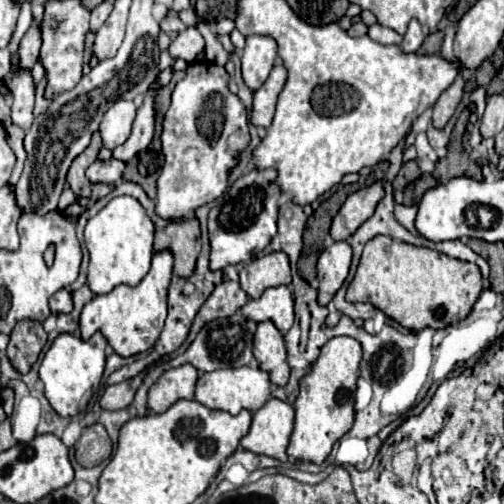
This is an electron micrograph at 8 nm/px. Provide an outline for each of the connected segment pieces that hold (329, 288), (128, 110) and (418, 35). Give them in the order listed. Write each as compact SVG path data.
M337 241L329 249L323 249L317 261L319 277L319 305L327 305L343 285L351 265L351 247L347 241Z
M119 99L117 103L113 103L107 109L107 113L103 115L101 125L99 125L99 133L101 133L103 145L107 149L115 149L117 145L127 141L135 115L137 115L135 103L125 101L125 99Z
M413 19L413 21L409 23L409 29L407 29L405 37L403 37L401 49L403 49L405 53L415 53L415 51L421 47L423 39L425 39L425 33L423 33L423 29L421 29L419 21L417 21L417 19Z

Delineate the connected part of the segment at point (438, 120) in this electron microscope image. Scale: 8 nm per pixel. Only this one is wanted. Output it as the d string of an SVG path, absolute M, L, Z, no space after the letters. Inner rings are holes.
M459 73L457 79L439 95L437 103L433 105L433 125L435 125L437 129L445 127L445 123L451 119L451 115L453 115L455 109L457 109L457 105L461 103L463 85L465 85L465 81L463 81L463 77L461 77L461 73Z

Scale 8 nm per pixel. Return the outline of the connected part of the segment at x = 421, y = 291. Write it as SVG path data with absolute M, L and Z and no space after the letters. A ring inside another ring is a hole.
M377 235L365 245L345 299L351 303L371 303L403 327L419 331L425 327L443 329L465 319L481 291L483 281L477 265L451 259L433 249L415 247L385 235Z

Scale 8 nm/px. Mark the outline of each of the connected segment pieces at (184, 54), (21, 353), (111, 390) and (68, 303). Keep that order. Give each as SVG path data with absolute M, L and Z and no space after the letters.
M187 27L181 31L169 45L169 53L173 59L185 59L187 63L193 63L199 53L203 53L205 41L197 27Z
M21 321L15 325L11 333L11 341L7 347L7 357L13 367L21 373L27 373L31 365L37 361L41 349L47 343L47 333L37 321Z
M123 381L123 383L117 383L117 385L109 385L99 401L99 405L103 409L125 409L131 401L133 401L133 395L135 395L135 385L133 381Z
M69 289L57 291L57 293L51 297L49 305L51 305L51 313L53 313L53 315L57 315L57 313L71 313L71 309L73 309L71 291L69 291Z

